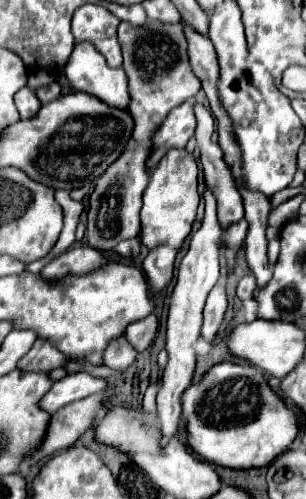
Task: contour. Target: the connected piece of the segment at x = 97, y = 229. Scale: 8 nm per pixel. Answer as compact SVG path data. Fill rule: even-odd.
M121 22L119 44L123 50L123 70L129 78L129 94L131 94L131 104L127 110L135 126L131 138L125 142L123 154L105 170L105 174L97 180L89 196L87 242L91 248L103 252L113 250L119 240L135 238L139 234L141 196L149 184L147 160L153 150L153 136L167 118L167 114L175 106L193 98L201 88L201 82L189 68L181 24L151 22L151 26L147 24L141 28L133 28L131 24Z

